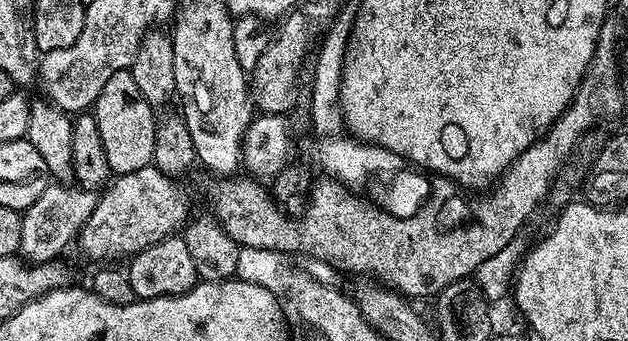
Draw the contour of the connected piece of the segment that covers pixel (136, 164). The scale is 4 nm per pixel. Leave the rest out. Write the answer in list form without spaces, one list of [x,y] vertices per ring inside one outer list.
[[[120,70],[103,84],[97,103],[91,107],[93,119],[99,128],[99,140],[103,140],[103,152],[107,152],[107,164],[114,175],[139,172],[139,168],[150,165],[155,152],[158,115],[135,84],[129,70]]]

